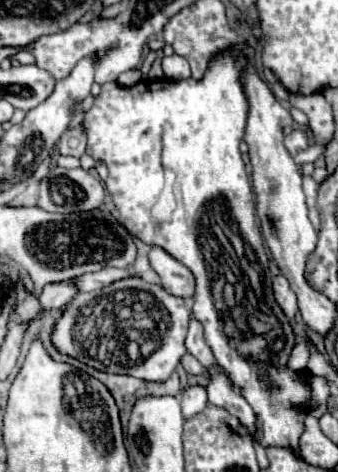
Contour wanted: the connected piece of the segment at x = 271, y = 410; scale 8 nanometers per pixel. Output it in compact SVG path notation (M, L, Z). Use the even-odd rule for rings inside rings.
M249 45L217 55L209 63L201 81L145 79L131 87L123 87L117 81L105 83L101 85L101 93L95 97L93 107L85 113L83 127L87 127L87 155L95 161L103 161L109 169L105 187L119 211L119 221L143 243L163 247L171 257L191 269L197 281L193 315L203 325L205 341L219 367L227 373L239 395L251 403L251 409L257 415L253 435L255 441L263 447L287 447L293 455L299 455L299 439L303 435L303 423L311 403L311 389L297 371L287 367L289 355L295 347L295 335L271 291L273 277L269 271L269 255L265 249L251 249L251 243L263 245L263 239L255 221L253 189L239 153L249 109L241 89L241 73L249 57L253 57L253 49ZM257 257L267 257L267 269L261 261L257 261Z

